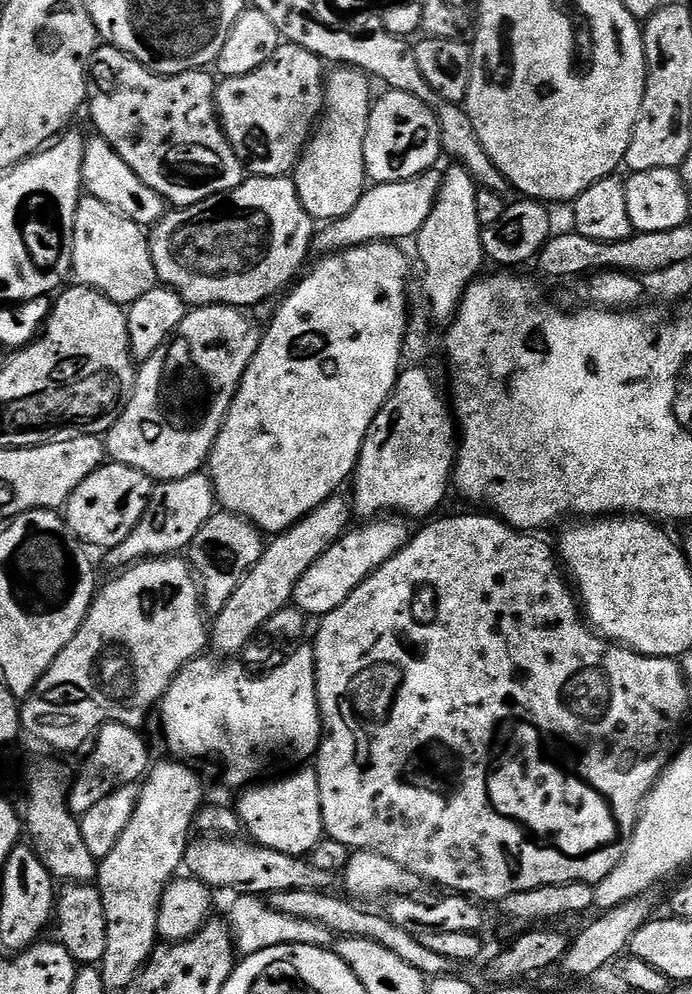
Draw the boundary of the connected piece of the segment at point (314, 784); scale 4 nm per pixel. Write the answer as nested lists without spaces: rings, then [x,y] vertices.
[[[311,767],[280,780],[277,784],[260,784],[257,788],[245,787],[240,801],[234,804],[234,811],[240,818],[243,831],[249,832],[251,839],[270,850],[282,850],[282,854],[307,857],[325,839],[324,823],[322,822],[322,798],[315,771]]]

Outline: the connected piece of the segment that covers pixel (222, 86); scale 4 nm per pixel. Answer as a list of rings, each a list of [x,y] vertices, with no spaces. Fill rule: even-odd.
[[[281,42],[274,58],[254,74],[242,78],[221,79],[216,86],[216,115],[230,146],[245,169],[254,176],[288,176],[295,169],[324,111],[326,64],[320,57],[302,50],[302,46]]]

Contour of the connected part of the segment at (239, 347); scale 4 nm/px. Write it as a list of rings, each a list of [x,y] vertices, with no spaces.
[[[211,304],[205,308],[193,307],[185,315],[183,322],[178,329],[178,335],[163,349],[154,353],[148,360],[139,365],[136,373],[136,389],[118,422],[106,434],[106,452],[117,464],[125,464],[142,474],[146,474],[153,482],[167,482],[170,480],[181,480],[187,476],[197,475],[207,465],[208,457],[212,454],[212,447],[218,438],[218,434],[224,425],[224,419],[228,416],[228,411],[232,405],[232,400],[236,396],[236,391],[240,389],[240,380],[244,377],[244,372],[250,366],[254,354],[260,345],[262,335],[261,329],[256,329],[256,324],[251,320],[247,311],[231,308],[225,304]]]

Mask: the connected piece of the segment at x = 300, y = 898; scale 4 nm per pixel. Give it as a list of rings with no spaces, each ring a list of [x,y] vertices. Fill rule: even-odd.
[[[282,890],[281,892],[271,893],[267,897],[268,905],[278,914],[290,914],[292,918],[302,918],[310,922],[318,922],[326,926],[337,937],[347,938],[366,938],[370,942],[378,942],[378,946],[384,946],[393,954],[398,954],[402,962],[407,962],[409,966],[414,966],[426,978],[435,978],[438,976],[451,976],[457,971],[457,961],[450,958],[442,958],[442,954],[429,950],[427,946],[422,946],[419,936],[406,934],[402,926],[394,926],[394,922],[386,914],[380,916],[376,912],[367,912],[367,907],[359,906],[357,903],[343,900],[343,895],[332,896],[331,891],[315,892],[314,890]],[[360,907],[360,908],[358,908]]]

